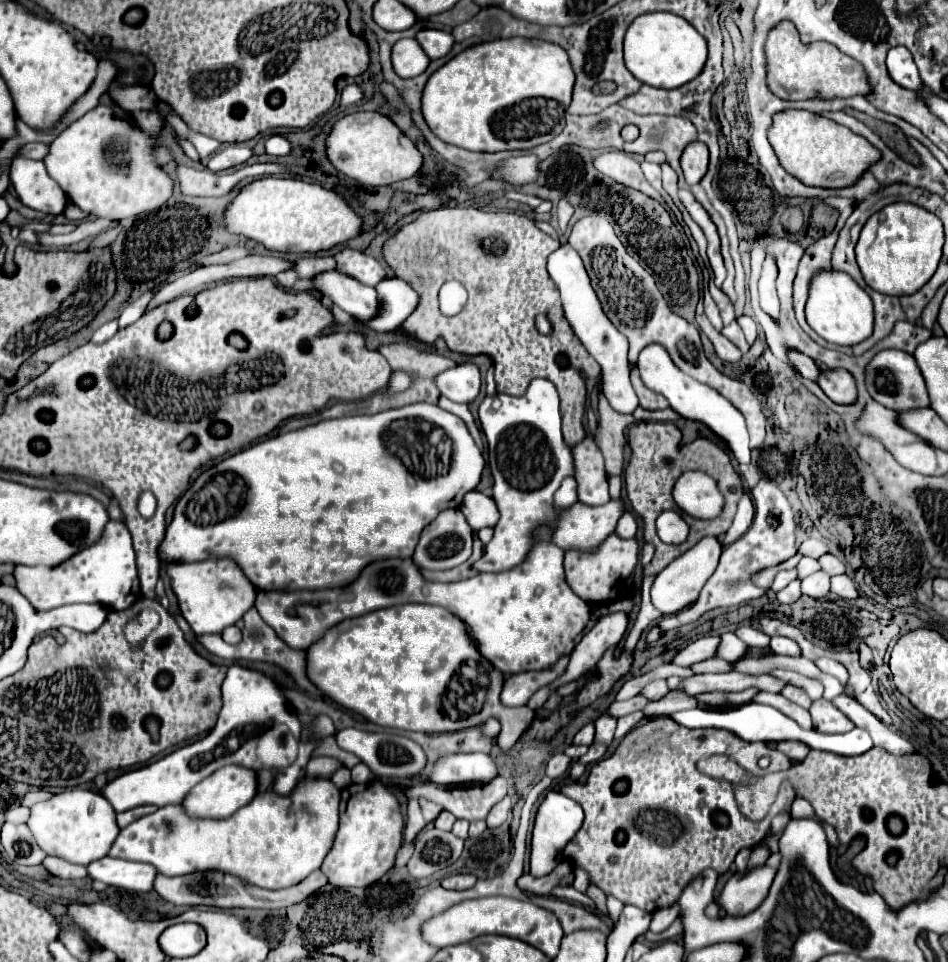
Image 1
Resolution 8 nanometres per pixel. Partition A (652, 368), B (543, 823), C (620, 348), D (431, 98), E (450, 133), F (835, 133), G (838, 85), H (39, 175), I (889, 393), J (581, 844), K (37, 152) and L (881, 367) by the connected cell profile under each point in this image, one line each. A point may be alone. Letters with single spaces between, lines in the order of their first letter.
A
B
C
D E
F
G
H
I L
J
K

